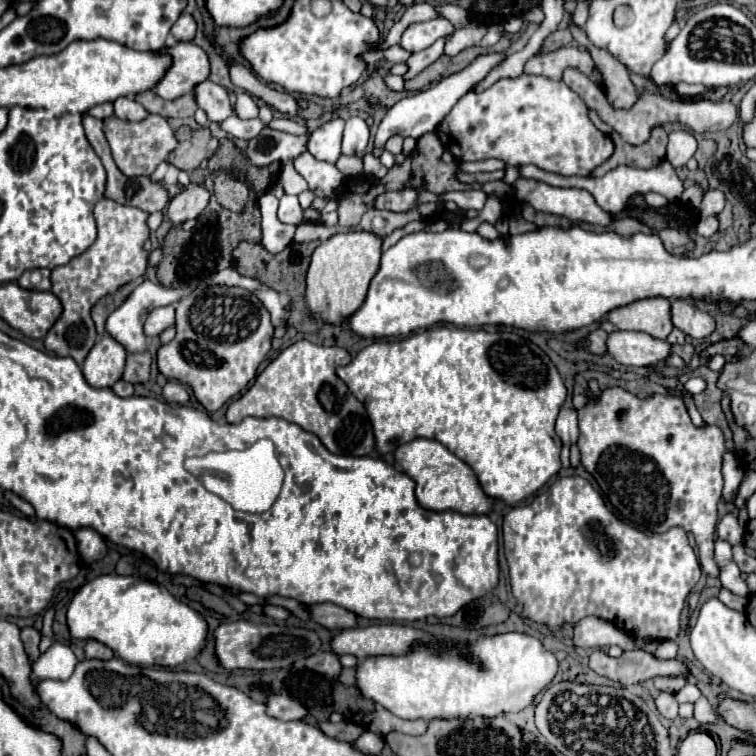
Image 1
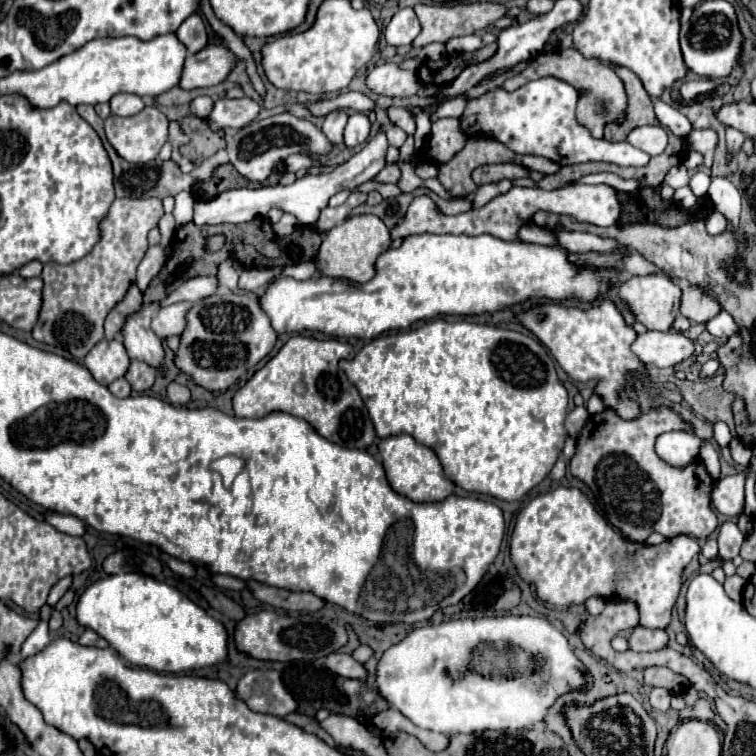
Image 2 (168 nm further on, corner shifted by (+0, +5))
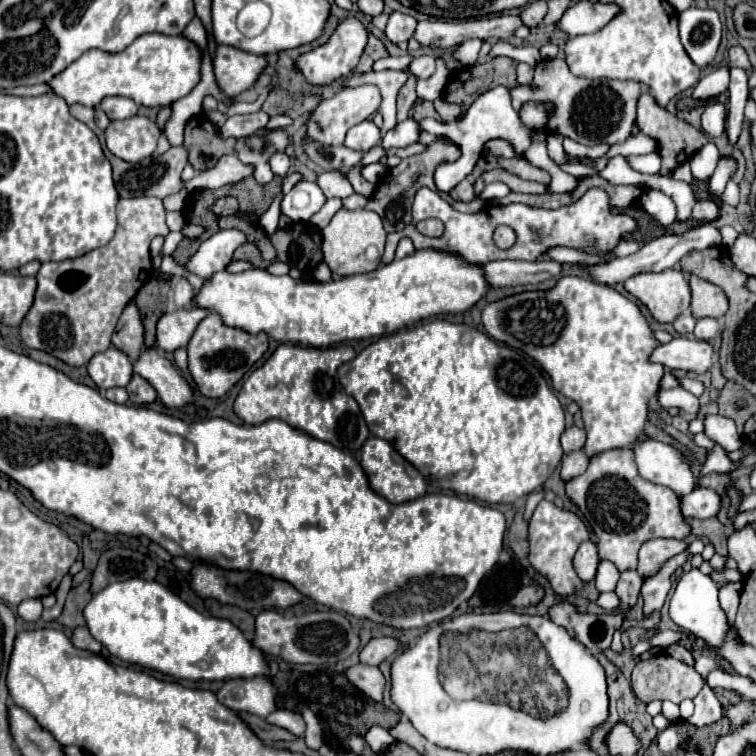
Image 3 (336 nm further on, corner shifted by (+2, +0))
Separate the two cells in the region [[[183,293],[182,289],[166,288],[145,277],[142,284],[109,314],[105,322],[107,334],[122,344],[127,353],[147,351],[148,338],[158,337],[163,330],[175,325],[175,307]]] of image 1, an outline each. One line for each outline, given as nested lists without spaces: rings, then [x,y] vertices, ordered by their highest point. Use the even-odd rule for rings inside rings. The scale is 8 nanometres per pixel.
[[[145,277],[142,284],[134,288],[134,291],[129,294],[126,300],[123,300],[122,304],[119,304],[118,308],[115,308],[109,314],[105,322],[107,334],[110,334],[114,340],[122,344],[122,347],[126,349],[127,353],[147,351],[148,337],[144,334],[143,324],[149,312],[154,310],[154,308],[159,308],[159,306],[176,304],[183,297],[183,293],[182,289],[166,288],[162,286],[162,283],[155,284],[148,277]]]
[[[173,304],[151,310],[143,324],[144,334],[148,338],[158,337],[163,330],[175,325],[175,307]]]

